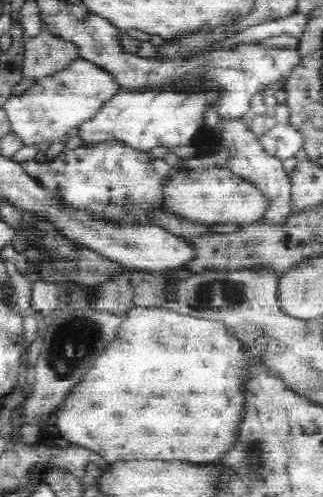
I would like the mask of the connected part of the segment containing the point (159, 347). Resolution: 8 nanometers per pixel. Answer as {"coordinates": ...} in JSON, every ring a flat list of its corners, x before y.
{"coordinates":[[134,307,124,316,119,335,108,346,108,352,104,352,98,358,96,368,90,374,86,374,86,378,80,382,78,390,74,390,68,396,62,410,58,408,56,412,57,427,64,440,69,441,70,444,94,450,112,465,136,460,184,460,216,464,225,459,224,456,234,448,234,442,237,442,236,438,240,436,240,426,242,426,244,414,246,414,246,410,244,410,247,395,246,384,254,375,258,375,255,374,256,365,258,365,258,358,251,352,246,343,229,333,229,329,224,323,206,318,201,319,168,308]]}

